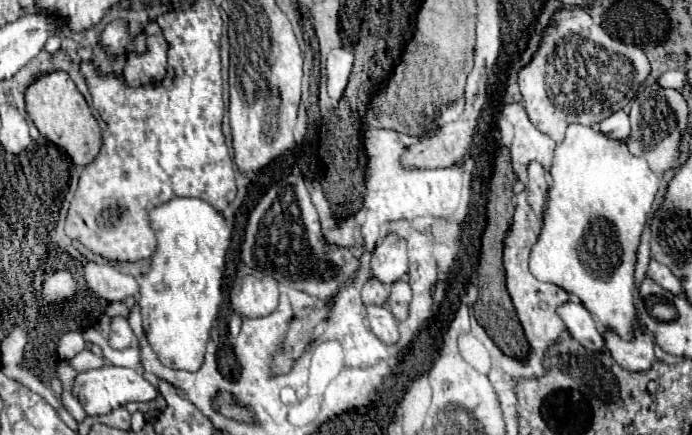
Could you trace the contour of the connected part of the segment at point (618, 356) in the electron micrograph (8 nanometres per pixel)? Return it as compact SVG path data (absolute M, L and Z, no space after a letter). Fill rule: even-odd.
M639 322L635 324L633 336L629 340L621 338L617 332L613 332L609 328L603 330L603 338L605 338L605 346L611 352L611 356L625 370L639 372L639 370L649 370L651 368L651 364L655 360L653 342L651 342L649 334L641 328Z

